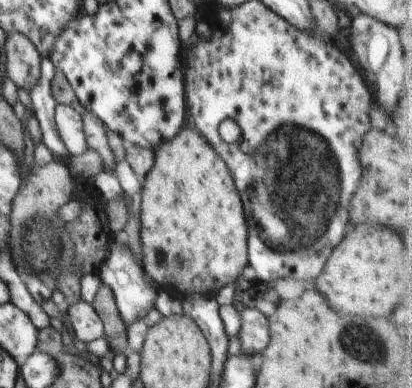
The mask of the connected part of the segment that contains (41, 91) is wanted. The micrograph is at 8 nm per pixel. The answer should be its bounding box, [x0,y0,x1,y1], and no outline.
[30,56,70,159]

